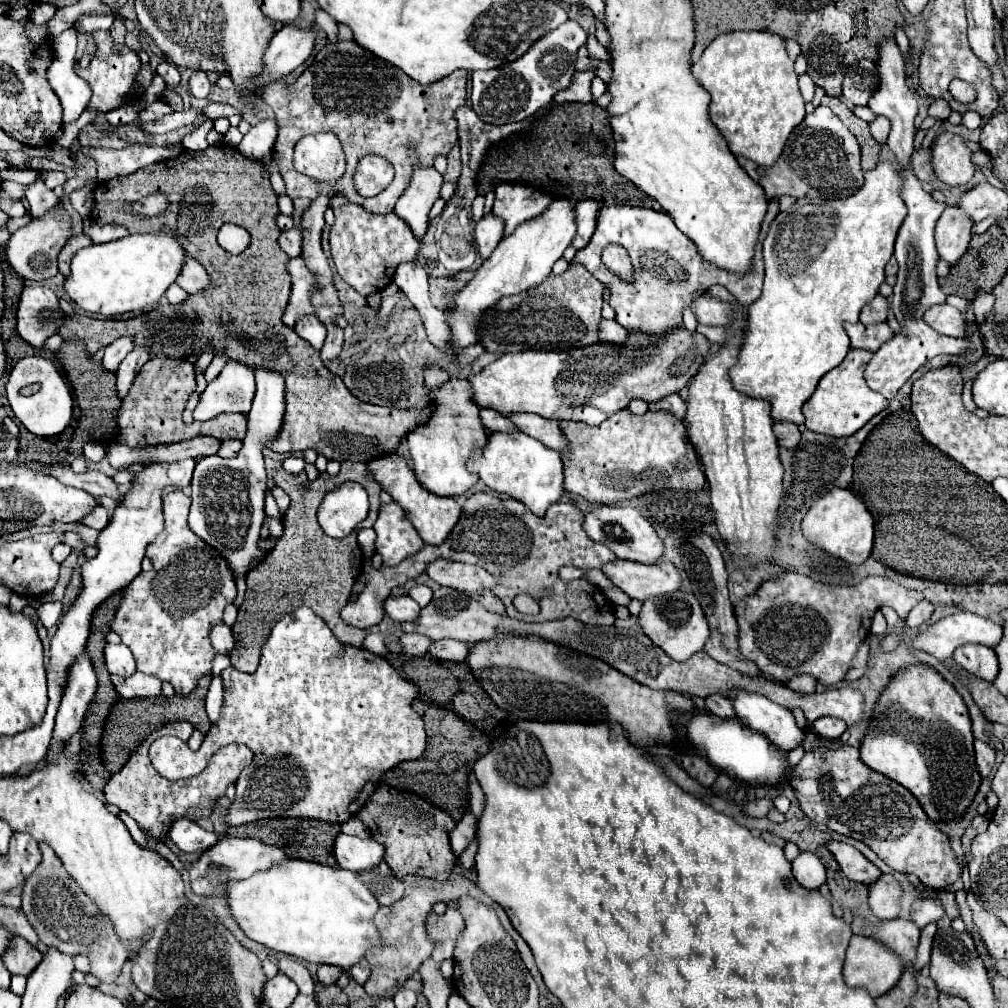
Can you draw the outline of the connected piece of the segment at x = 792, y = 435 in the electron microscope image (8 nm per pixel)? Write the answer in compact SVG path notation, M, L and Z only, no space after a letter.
M775 421L775 423L773 423L773 431L775 431L777 441L779 441L781 447L793 449L793 447L797 447L797 443L801 441L801 433L799 433L799 429L797 429L795 423Z

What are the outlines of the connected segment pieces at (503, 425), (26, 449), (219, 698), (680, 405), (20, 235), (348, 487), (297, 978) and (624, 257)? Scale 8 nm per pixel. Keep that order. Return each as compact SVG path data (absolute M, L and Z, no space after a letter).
M481 409L481 421L483 421L483 425L491 431L491 433L495 433L495 431L503 431L503 433L511 433L511 431L517 431L519 427L509 419L509 417L503 417L503 415L499 415L497 411L491 411L491 409Z
M19 423L19 461L39 461L39 463L59 463L67 455L67 445L71 439L73 429L67 427L55 437L41 439L39 435L31 435L21 423Z
M213 677L209 693L207 693L207 715L211 719L211 723L215 725L221 717L221 709L223 709L223 689L221 689L221 677Z
M671 393L659 401L649 403L649 411L671 411L673 415L677 415L679 419L685 417L685 401L679 397L679 393Z
M53 207L47 215L41 219L33 219L29 225L17 229L11 233L9 241L5 243L5 259L9 267L21 277L21 279L31 279L31 281L43 281L49 277L57 275L57 255L61 247L67 243L71 231L71 219L61 207Z
M345 483L327 493L319 507L319 523L329 537L343 539L369 513L367 491L357 483Z
M281 957L281 959L279 959L279 971L281 971L283 975L287 975L291 981L295 981L301 993L313 995L315 983L313 983L313 979L311 979L307 967L303 965L303 961L293 959L293 957Z
M607 245L603 249L603 263L611 273L615 273L623 281L631 283L631 279L635 275L635 269L631 267L631 259L629 259L627 251L621 245Z

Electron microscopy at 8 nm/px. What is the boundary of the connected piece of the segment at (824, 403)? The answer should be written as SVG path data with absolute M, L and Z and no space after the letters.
M853 349L847 353L841 365L831 369L817 385L811 399L803 405L805 415L805 427L815 433L831 435L831 437L849 437L857 433L863 425L867 425L877 413L885 411L889 407L889 401L879 395L877 391L871 391L865 381L865 367L871 361L873 351Z

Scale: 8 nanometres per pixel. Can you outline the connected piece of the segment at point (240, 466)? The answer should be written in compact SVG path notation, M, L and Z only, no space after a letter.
M255 367L257 393L253 407L247 415L247 435L243 439L243 449L233 459L221 459L217 455L205 457L197 463L193 473L193 495L189 527L211 547L215 547L231 565L235 577L247 575L263 557L257 547L259 531L263 525L263 499L265 499L265 457L263 451L271 441L277 439L283 417L285 417L285 379L279 371Z

